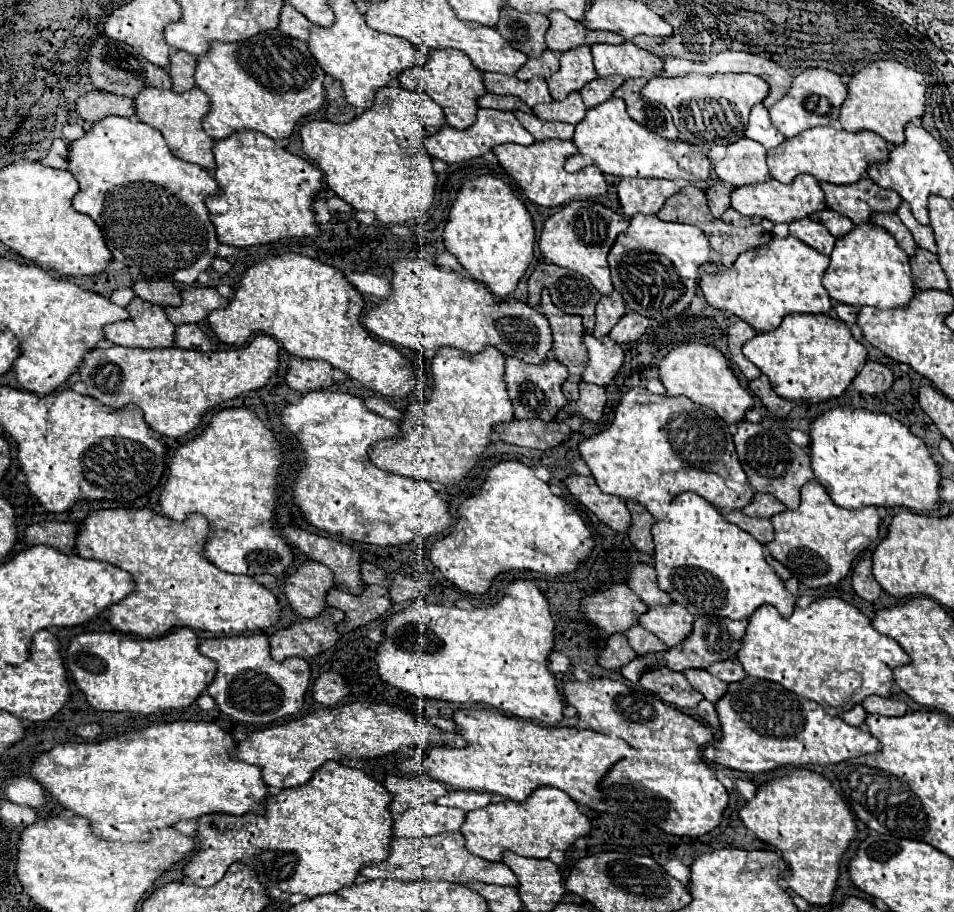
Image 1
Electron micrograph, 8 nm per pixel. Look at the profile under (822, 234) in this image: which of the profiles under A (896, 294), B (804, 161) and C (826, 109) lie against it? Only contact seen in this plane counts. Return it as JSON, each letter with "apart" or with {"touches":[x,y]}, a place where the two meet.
{"A":{"touches":[832,247]},"B":"apart","C":"apart"}

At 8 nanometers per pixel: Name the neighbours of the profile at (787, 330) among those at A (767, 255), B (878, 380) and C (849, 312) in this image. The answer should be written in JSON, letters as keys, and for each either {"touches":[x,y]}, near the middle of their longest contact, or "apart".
{"A":{"touches":[792,313]},"B":{"touches":[858,373]},"C":{"touches":[839,318]}}

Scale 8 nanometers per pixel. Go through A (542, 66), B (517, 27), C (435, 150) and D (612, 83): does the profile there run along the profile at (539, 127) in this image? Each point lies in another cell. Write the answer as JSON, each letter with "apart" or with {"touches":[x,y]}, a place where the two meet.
{"A":"apart","B":"apart","C":{"touches":[523,126]},"D":"apart"}

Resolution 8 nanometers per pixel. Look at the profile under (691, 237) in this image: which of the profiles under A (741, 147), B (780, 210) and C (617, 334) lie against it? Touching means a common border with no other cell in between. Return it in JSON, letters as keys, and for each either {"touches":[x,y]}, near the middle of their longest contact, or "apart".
{"A":"apart","B":"apart","C":{"touches":[639,313]}}

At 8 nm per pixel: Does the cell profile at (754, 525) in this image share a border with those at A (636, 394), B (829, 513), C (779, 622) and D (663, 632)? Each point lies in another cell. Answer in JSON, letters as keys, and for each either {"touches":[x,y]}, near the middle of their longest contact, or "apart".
{"A":{"touches":[731,510]},"B":{"touches":[773,531]},"C":"apart","D":"apart"}

